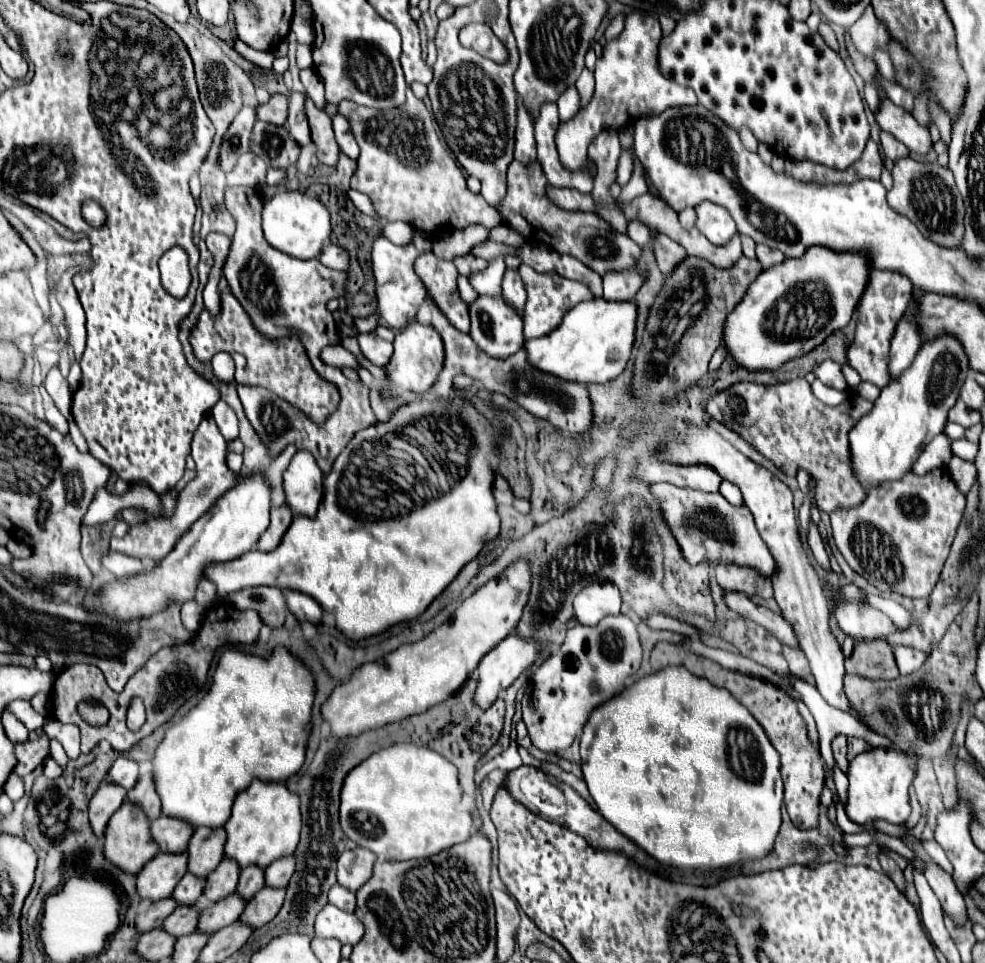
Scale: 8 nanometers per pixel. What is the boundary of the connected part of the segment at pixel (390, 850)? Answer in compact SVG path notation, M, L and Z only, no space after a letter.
M394 744L384 748L362 766L356 766L346 776L346 786L342 788L342 806L340 806L340 826L344 834L360 844L362 848L372 850L378 858L384 860L414 860L434 856L440 850L446 850L454 844L462 844L472 834L472 816L470 812L460 810L462 790L458 784L458 770L452 762L442 758L430 748L420 748L414 744Z

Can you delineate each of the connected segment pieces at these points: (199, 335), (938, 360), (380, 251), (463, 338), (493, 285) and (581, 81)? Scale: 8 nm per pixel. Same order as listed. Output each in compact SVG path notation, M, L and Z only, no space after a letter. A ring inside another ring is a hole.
M230 292L222 294L220 316L210 316L206 308L201 312L196 326L191 330L190 344L200 362L210 362L210 358L218 352L244 356L246 362L236 362L238 382L264 386L276 392L292 406L298 406L302 412L306 412L308 418L316 424L322 424L326 420L326 414L332 414L334 406L338 406L338 390L334 390L334 386L322 382L322 378L314 374L314 368L310 366L306 352L302 352L302 344L298 342L298 338L292 336L278 342L262 338L262 334L254 326L250 326L250 318L246 318L242 306L238 306L238 300Z
M942 334L934 340L924 340L914 362L882 388L872 412L862 416L850 430L852 466L858 480L868 490L878 486L882 480L898 480L902 474L910 472L924 446L944 430L948 410L958 400L968 372L968 356L960 340L950 334Z
M422 230L414 232L414 246L408 246L408 248L398 248L392 242L386 242L386 238L378 238L372 246L372 272L374 272L374 280L376 280L378 312L376 312L376 316L356 318L352 326L340 324L338 326L340 338L358 336L362 332L374 332L374 328L378 326L380 320L384 320L394 330L408 326L414 320L420 304L426 300L426 290L422 290L422 280L416 278L416 274L414 274L414 258L418 258L418 254L422 254L430 248L432 248L432 240L426 234L422 234Z
M430 302L430 308L432 308L432 326L436 328L436 332L440 334L444 342L444 368L434 385L435 396L449 398L454 376L466 374L474 380L480 380L490 392L504 394L506 398L514 400L518 406L522 406L530 414L548 420L556 428L562 428L568 432L590 432L594 428L594 410L592 410L592 400L590 400L586 384L566 382L552 374L540 372L536 366L528 362L524 348L504 360L482 354L482 350L478 350L478 346L468 334L454 330L454 326L450 326L450 322L446 322L442 314L438 314L438 308L434 308L434 302ZM524 372L526 372L526 378L524 378Z
M496 256L496 258L488 260L488 266L484 270L470 274L468 282L478 294L500 294L504 270L506 270L504 256Z
M582 70L582 74L576 80L576 90L580 94L580 110L588 106L592 94L594 94L594 74L590 70Z

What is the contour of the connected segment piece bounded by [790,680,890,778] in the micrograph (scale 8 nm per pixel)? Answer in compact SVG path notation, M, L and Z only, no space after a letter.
M790 680L790 684L802 694L804 704L808 706L808 710L812 712L812 716L816 720L818 738L820 738L820 754L822 754L822 758L826 762L828 778L834 778L836 762L834 762L834 756L832 756L832 740L838 734L868 740L870 746L888 746L890 744L890 740L886 736L880 736L880 734L874 734L874 732L866 730L866 726L862 722L858 722L854 716L830 706L820 696L816 686L812 686L808 682L792 682L792 680Z

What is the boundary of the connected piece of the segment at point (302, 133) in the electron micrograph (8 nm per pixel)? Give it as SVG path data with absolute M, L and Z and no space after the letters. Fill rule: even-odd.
M298 92L292 94L288 120L286 120L288 134L298 142L298 146L310 144L310 128L306 122L306 112L302 110L302 98L306 98L306 94L298 94Z

